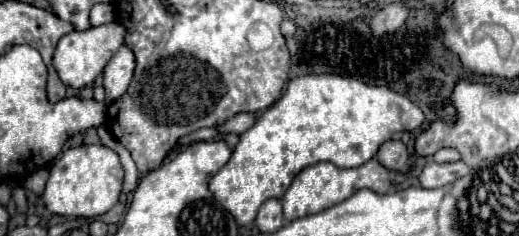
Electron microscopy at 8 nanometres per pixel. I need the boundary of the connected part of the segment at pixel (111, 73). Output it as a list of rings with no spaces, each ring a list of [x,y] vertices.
[[[121,45],[119,51],[111,57],[107,67],[103,69],[103,87],[105,87],[105,103],[119,99],[133,77],[135,69],[135,55],[127,45]]]

